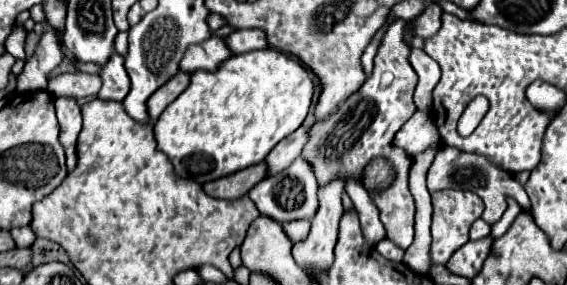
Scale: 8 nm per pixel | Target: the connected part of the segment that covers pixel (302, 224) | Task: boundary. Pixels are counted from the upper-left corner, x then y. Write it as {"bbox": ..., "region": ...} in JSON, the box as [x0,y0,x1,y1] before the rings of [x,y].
{"bbox":[283,219,309,243],"region":[[[307,219],[291,221],[291,223],[283,225],[283,229],[285,229],[285,233],[289,235],[289,239],[291,239],[293,243],[299,243],[299,241],[303,241],[303,239],[307,237],[307,233],[309,233],[309,221],[307,221]]]}

